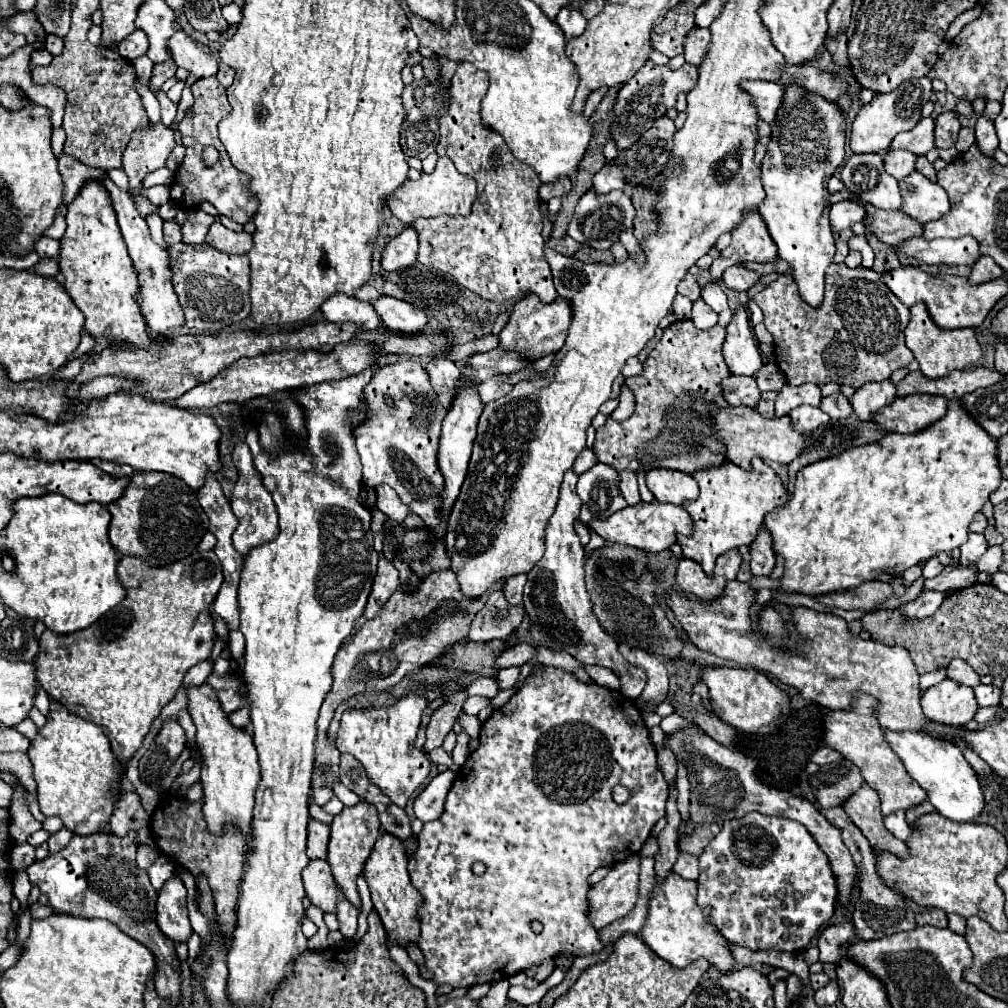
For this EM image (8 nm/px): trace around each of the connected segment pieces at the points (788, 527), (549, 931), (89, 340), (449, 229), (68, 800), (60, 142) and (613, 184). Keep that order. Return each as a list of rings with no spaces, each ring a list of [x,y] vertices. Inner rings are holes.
[[[950,402],[946,416],[942,420],[938,420],[936,424],[924,428],[922,432],[886,434],[876,444],[856,446],[856,448],[842,452],[840,456],[812,462],[798,472],[796,490],[788,498],[788,504],[774,514],[766,514],[766,518],[764,518],[764,526],[766,526],[768,534],[772,536],[772,548],[776,550],[776,554],[780,554],[784,558],[784,574],[780,578],[778,590],[788,592],[788,594],[806,594],[806,596],[814,596],[814,598],[822,596],[822,594],[832,594],[832,592],[854,590],[854,588],[862,586],[862,582],[874,580],[884,572],[886,574],[902,574],[910,566],[916,566],[916,564],[924,562],[926,558],[936,556],[938,552],[952,552],[952,550],[960,548],[962,542],[966,542],[968,532],[970,532],[968,530],[970,522],[974,520],[976,512],[980,512],[982,506],[988,502],[988,496],[1000,486],[1000,480],[1002,480],[1002,476],[1000,476],[1000,468],[998,468],[998,458],[996,458],[996,442],[986,432],[982,432],[982,428],[976,422],[972,422],[972,418],[966,414],[966,410],[960,406],[960,402]]]
[[[548,666],[542,676],[528,676],[524,686],[510,698],[510,702],[504,704],[500,710],[494,710],[494,714],[484,722],[480,732],[480,746],[468,756],[464,768],[456,772],[452,790],[446,796],[444,814],[438,820],[424,824],[422,832],[418,834],[418,850],[408,862],[412,884],[420,890],[424,898],[418,908],[418,920],[420,920],[418,948],[424,954],[424,968],[432,972],[432,980],[438,986],[450,984],[452,988],[472,988],[476,984],[486,984],[486,982],[494,984],[502,978],[510,978],[518,972],[542,964],[548,958],[558,958],[562,954],[578,958],[578,956],[590,956],[602,952],[604,944],[600,932],[594,930],[594,926],[590,926],[590,918],[586,918],[586,910],[588,910],[586,894],[590,890],[588,876],[600,866],[610,866],[612,862],[620,862],[628,854],[640,850],[642,844],[648,840],[654,824],[664,816],[666,800],[668,800],[668,784],[664,782],[664,776],[658,768],[656,750],[648,736],[644,718],[638,706],[630,698],[626,698],[618,690],[610,690],[598,684],[578,682],[570,672],[564,672],[562,668],[554,668],[554,666]],[[614,784],[630,786],[630,790],[634,792],[630,802],[616,804],[612,800]],[[476,862],[482,862],[486,866],[486,872],[482,876],[476,876],[472,872],[472,864]],[[532,920],[542,922],[544,930],[540,934],[534,934],[530,930]]]
[[[84,334],[82,336],[82,342],[80,342],[80,346],[72,352],[72,356],[70,358],[78,358],[80,354],[90,354],[92,350],[94,350],[94,346],[96,346],[96,340],[92,338],[92,336],[88,336],[88,334]]]
[[[460,62],[458,70],[452,78],[450,86],[450,110],[446,116],[440,118],[440,142],[436,146],[438,156],[448,156],[458,172],[472,176],[478,182],[478,200],[474,202],[472,214],[466,218],[420,218],[414,222],[414,228],[420,234],[420,252],[418,262],[424,266],[436,268],[444,274],[450,274],[460,286],[476,292],[478,296],[492,300],[492,302],[518,302],[522,296],[536,294],[540,302],[550,304],[556,300],[556,290],[552,284],[550,266],[546,266],[546,260],[542,256],[544,238],[542,238],[542,226],[544,226],[544,214],[540,210],[540,180],[534,174],[534,170],[528,170],[526,166],[520,166],[516,158],[510,154],[504,138],[482,126],[482,114],[480,104],[486,96],[488,78],[482,70],[474,68],[472,62]]]
[[[52,702],[48,722],[38,730],[36,740],[32,740],[28,756],[34,766],[38,802],[44,816],[62,818],[64,826],[80,836],[100,832],[108,824],[120,798],[118,788],[122,788],[122,764],[114,758],[110,742],[100,726],[82,720],[70,714],[62,704]]]
[[[62,127],[52,130],[51,145],[55,156],[59,156],[62,153],[65,140],[66,134]]]
[[[606,164],[600,172],[596,172],[594,174],[594,180],[592,180],[592,184],[594,184],[594,190],[596,190],[596,194],[606,194],[606,192],[610,192],[610,190],[622,190],[624,188],[624,172],[620,170],[620,166],[616,166],[616,164]]]

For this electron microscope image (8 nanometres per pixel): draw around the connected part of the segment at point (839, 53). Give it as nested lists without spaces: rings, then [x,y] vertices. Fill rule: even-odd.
[[[838,34],[834,40],[826,40],[826,48],[832,54],[832,60],[836,66],[840,68],[848,68],[848,54],[846,54],[846,42],[848,36],[846,34]]]

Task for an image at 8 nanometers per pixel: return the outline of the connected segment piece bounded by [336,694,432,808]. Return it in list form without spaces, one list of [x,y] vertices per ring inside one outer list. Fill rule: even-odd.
[[[408,694],[396,698],[394,706],[384,708],[348,708],[342,714],[336,748],[340,752],[350,752],[366,768],[370,780],[382,788],[398,806],[406,806],[410,794],[428,778],[430,760],[424,752],[414,748],[416,732],[420,728],[422,714],[428,706],[428,700],[420,694]]]

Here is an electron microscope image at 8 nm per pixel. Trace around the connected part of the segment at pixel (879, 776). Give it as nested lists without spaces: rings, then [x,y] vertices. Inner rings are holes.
[[[854,694],[854,704],[850,710],[838,710],[828,712],[824,718],[824,744],[838,750],[844,758],[852,760],[860,770],[868,786],[872,786],[882,800],[882,816],[894,814],[894,810],[910,810],[920,802],[926,802],[926,790],[918,786],[910,774],[906,774],[906,768],[902,766],[902,760],[894,750],[890,750],[890,744],[886,742],[884,728],[878,722],[878,700],[872,700],[868,694]]]

